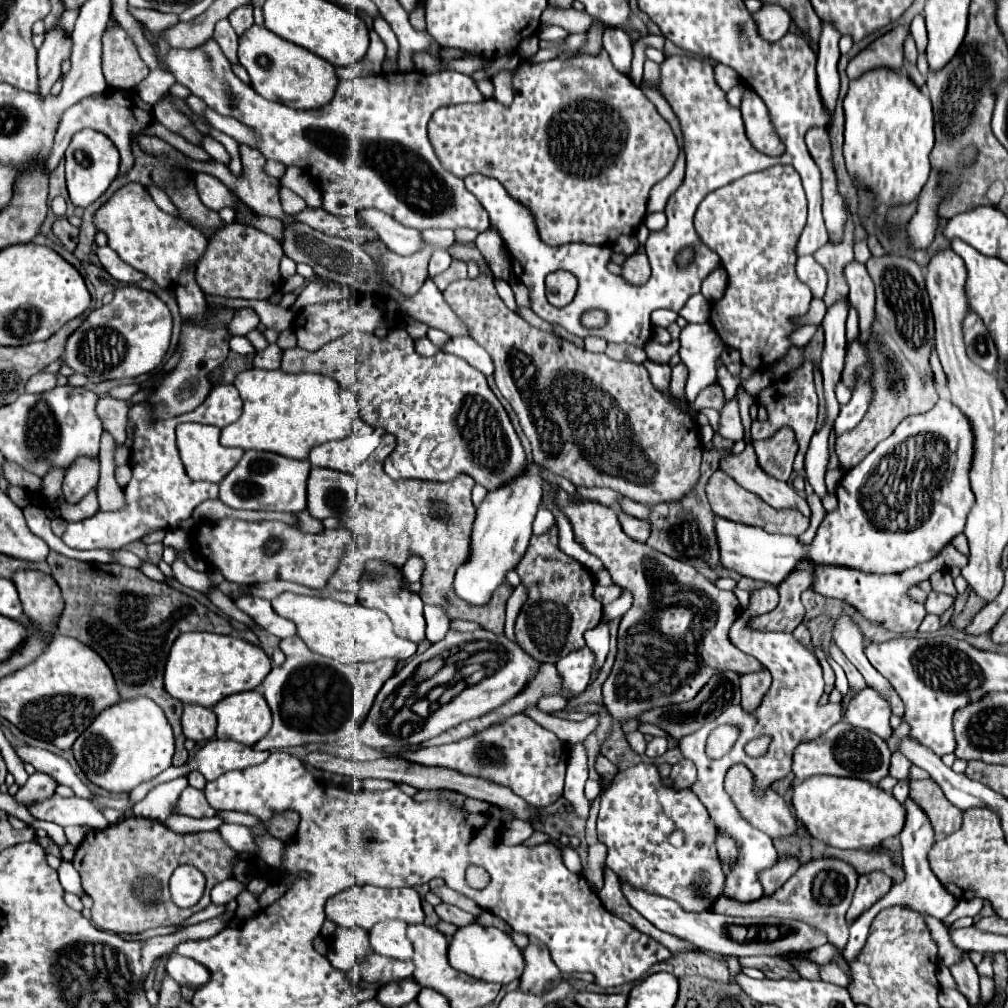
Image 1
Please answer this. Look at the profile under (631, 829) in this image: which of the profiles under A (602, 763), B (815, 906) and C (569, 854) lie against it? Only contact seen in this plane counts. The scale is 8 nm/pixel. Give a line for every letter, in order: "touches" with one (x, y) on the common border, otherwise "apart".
A: touches (611, 777)
B: touches (716, 903)
C: apart

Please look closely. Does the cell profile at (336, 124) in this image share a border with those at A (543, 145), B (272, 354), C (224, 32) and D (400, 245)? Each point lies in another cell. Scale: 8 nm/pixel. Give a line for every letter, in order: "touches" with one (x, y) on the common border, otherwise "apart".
A: touches (433, 145)
B: apart
C: touches (222, 50)
D: touches (391, 216)

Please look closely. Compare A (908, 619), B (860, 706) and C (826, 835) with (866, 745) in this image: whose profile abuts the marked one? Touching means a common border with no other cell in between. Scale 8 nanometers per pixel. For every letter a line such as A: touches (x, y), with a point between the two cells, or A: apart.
A: apart
B: touches (865, 728)
C: touches (837, 776)

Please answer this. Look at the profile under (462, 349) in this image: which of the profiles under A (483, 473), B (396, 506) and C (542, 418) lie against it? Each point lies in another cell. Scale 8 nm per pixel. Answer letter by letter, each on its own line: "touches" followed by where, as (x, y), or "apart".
A: touches (463, 360)
B: apart
C: touches (485, 350)

